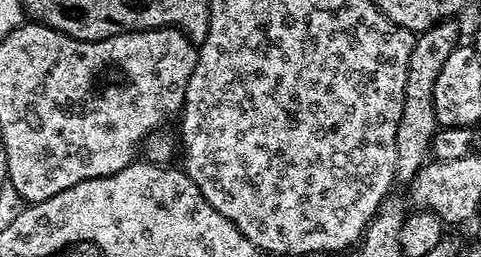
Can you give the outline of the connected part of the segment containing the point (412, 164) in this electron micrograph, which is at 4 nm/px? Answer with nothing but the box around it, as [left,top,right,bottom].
[394,19,460,182]

